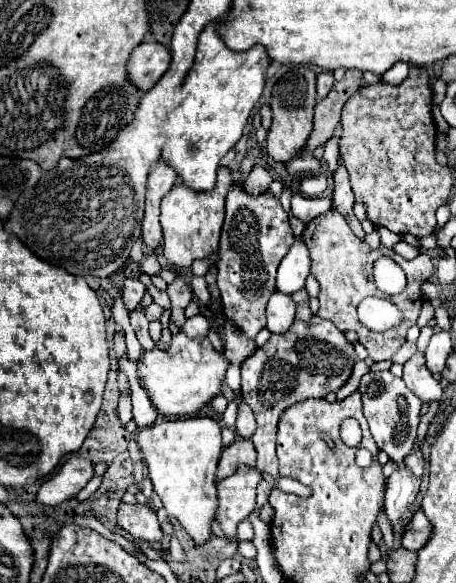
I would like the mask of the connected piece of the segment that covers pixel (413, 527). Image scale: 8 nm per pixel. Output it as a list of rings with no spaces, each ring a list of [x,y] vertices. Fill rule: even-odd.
[[[415,511],[413,517],[409,519],[403,537],[401,537],[401,545],[409,551],[419,551],[431,537],[431,523],[425,517],[423,511]]]

